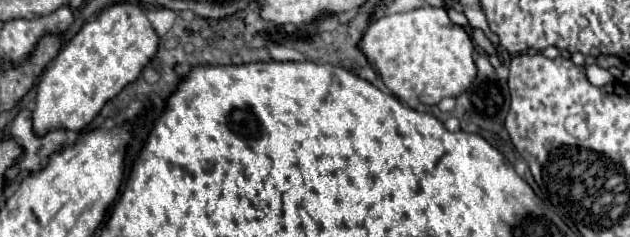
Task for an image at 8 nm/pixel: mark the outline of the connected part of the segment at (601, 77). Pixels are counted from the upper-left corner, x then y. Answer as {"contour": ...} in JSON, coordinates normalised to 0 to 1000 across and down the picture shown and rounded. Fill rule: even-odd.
{"contour":[[[937,274],[930,300],[933,300],[933,342],[940,359],[946,359],[946,367],[956,367],[956,359],[965,359],[965,350],[975,342],[975,325],[962,291],[956,291],[949,274]]]}

